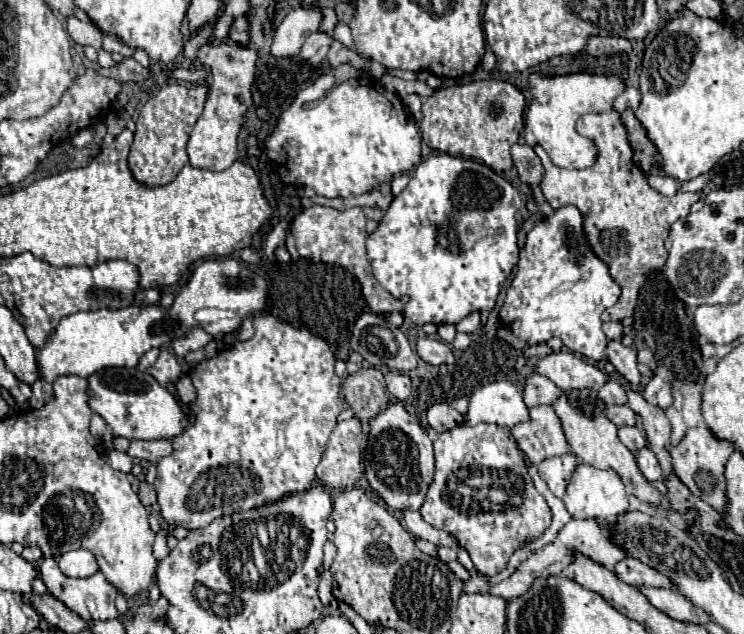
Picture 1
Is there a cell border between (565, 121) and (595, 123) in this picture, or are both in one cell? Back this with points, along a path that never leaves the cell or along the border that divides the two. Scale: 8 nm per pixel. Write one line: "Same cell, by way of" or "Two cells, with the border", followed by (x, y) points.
Two cells, with the border (594, 163), (598, 156), (598, 148), (589, 137), (576, 133), (577, 120), (585, 114), (608, 112), (613, 109)

